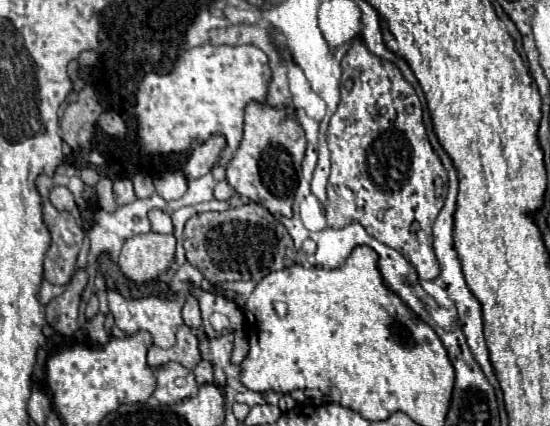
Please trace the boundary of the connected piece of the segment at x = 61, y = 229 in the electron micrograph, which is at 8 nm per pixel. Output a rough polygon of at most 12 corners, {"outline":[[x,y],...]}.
{"outline":[[40,175],[44,221],[52,243],[44,279],[66,285],[76,269],[84,231],[72,213],[58,211],[48,195],[50,177]]}

